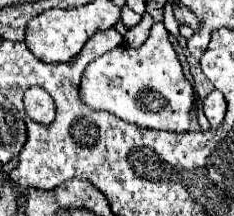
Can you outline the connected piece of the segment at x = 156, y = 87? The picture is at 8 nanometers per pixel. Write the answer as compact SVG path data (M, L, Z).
M157 22L143 46L129 48L121 44L101 58L95 58L83 72L79 100L93 110L115 114L117 118L141 128L187 132L195 94L189 80L183 76L181 62L167 38L163 22Z

